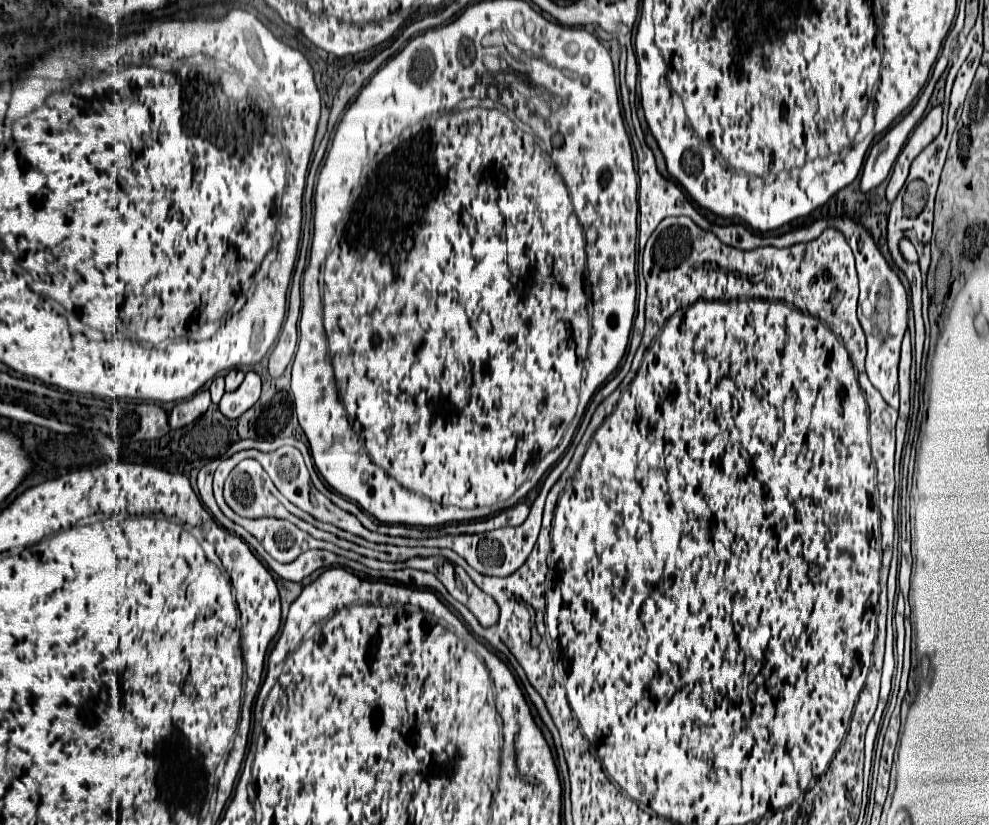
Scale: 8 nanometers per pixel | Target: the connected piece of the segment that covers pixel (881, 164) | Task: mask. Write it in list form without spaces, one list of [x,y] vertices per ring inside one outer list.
[[[957,19],[955,21],[955,25],[951,27],[951,31],[949,31],[949,35],[947,35],[947,39],[945,39],[945,43],[943,43],[943,49],[941,49],[941,55],[939,55],[939,59],[937,59],[937,63],[935,63],[935,69],[933,69],[933,73],[931,78],[929,79],[929,83],[927,83],[923,89],[923,93],[921,93],[921,97],[919,97],[919,101],[915,103],[915,107],[895,125],[895,127],[891,127],[873,147],[871,147],[871,153],[869,153],[869,157],[867,157],[867,161],[865,161],[865,167],[863,167],[863,177],[861,177],[861,191],[871,191],[871,189],[875,189],[879,183],[883,183],[885,179],[887,179],[887,175],[889,175],[889,171],[891,171],[891,167],[893,167],[893,163],[895,163],[895,159],[897,159],[897,155],[901,153],[901,149],[903,149],[903,145],[905,145],[905,141],[907,141],[907,137],[909,137],[909,133],[913,131],[913,127],[919,123],[919,119],[923,117],[923,113],[928,106],[929,100],[932,96],[932,93],[935,88],[935,83],[939,80],[943,71],[945,71],[945,67],[947,67],[947,61],[949,61],[949,53],[951,53],[951,49],[953,49],[953,41],[957,39],[957,33],[961,31],[961,19]]]

